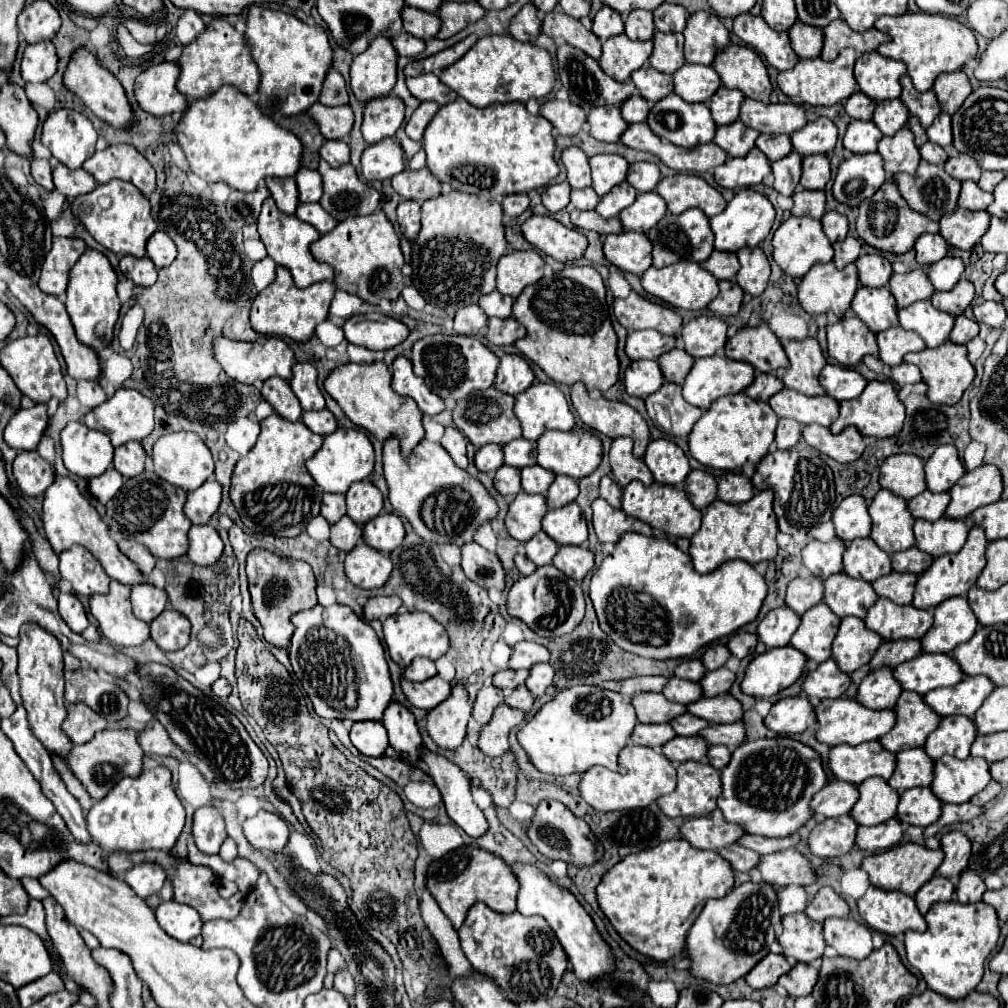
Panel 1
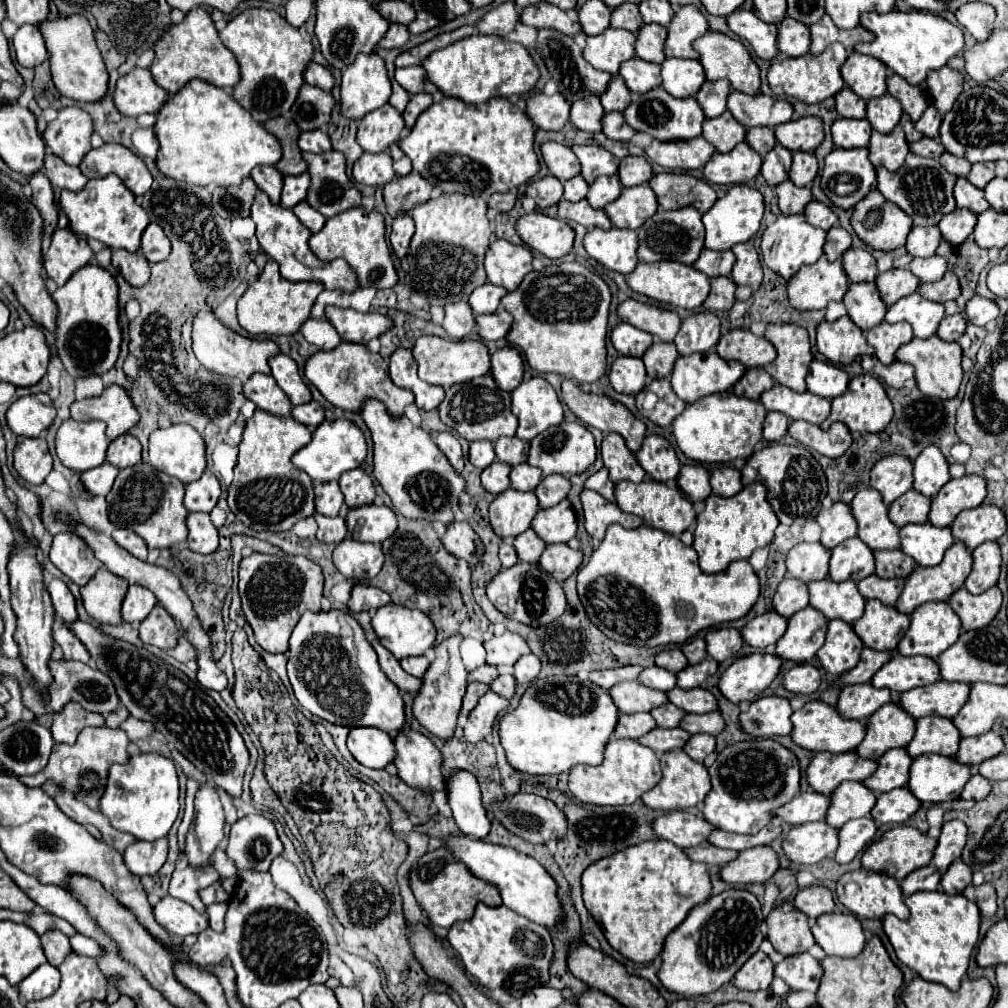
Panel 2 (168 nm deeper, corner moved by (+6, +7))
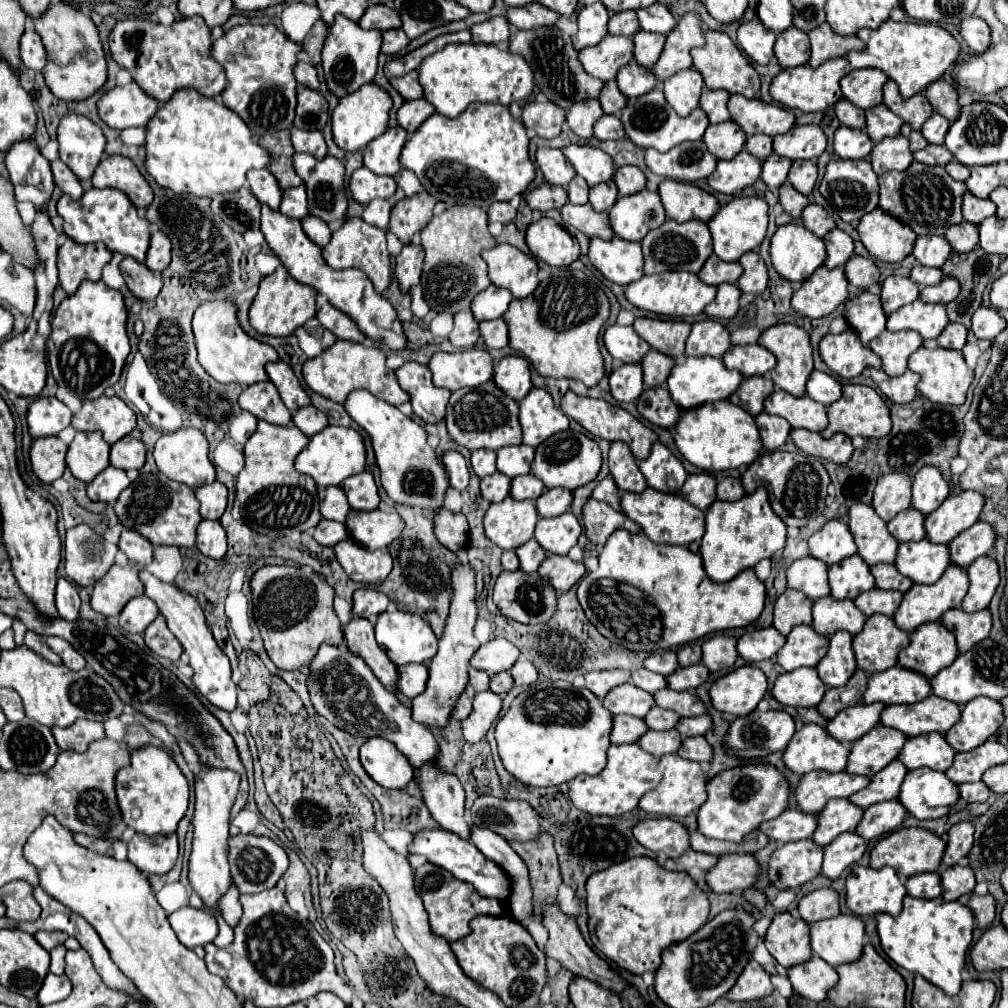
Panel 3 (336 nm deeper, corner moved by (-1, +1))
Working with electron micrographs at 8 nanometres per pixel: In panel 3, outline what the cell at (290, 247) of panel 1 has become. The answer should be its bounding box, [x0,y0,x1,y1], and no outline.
[260,206,406,352]

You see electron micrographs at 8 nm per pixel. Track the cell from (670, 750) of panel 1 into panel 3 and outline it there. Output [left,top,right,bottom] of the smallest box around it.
[638,730,680,758]

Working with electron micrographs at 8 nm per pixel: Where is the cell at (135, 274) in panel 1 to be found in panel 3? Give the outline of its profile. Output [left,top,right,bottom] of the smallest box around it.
[120,258,162,300]

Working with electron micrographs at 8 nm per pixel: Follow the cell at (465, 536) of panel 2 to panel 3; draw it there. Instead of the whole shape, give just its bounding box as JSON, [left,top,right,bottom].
[434,508,468,552]

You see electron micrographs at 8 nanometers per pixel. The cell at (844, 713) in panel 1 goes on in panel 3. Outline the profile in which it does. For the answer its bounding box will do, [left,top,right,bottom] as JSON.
[782,724,848,776]

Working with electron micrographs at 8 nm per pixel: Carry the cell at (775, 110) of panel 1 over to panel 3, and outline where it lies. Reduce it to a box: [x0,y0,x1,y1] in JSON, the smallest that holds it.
[728,96,794,136]

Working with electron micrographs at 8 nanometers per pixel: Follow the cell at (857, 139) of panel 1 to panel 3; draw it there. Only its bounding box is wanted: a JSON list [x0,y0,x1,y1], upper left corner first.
[834,126,872,158]

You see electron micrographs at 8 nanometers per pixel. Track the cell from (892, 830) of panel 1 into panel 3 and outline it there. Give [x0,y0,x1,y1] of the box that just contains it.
[822,832,866,880]

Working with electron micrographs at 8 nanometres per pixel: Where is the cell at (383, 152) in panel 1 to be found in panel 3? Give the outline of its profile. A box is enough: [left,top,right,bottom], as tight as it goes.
[348,166,396,204]

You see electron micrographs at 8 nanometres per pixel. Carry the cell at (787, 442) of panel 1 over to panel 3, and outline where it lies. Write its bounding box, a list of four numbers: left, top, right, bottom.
[756,412,790,450]

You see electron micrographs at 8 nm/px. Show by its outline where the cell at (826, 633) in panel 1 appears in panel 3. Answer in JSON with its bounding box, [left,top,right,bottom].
[776,626,828,672]

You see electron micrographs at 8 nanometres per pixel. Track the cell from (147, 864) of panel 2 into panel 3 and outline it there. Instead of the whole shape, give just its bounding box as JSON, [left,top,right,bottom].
[128,834,178,874]

